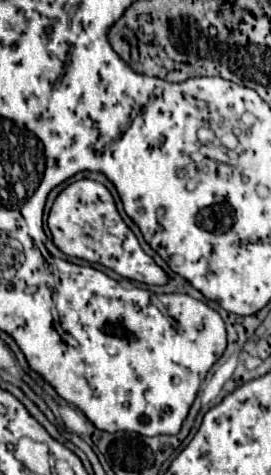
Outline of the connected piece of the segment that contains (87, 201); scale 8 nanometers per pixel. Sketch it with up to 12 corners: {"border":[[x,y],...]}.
{"border":[[73,182],[49,214],[55,246],[163,286],[111,192]]}

